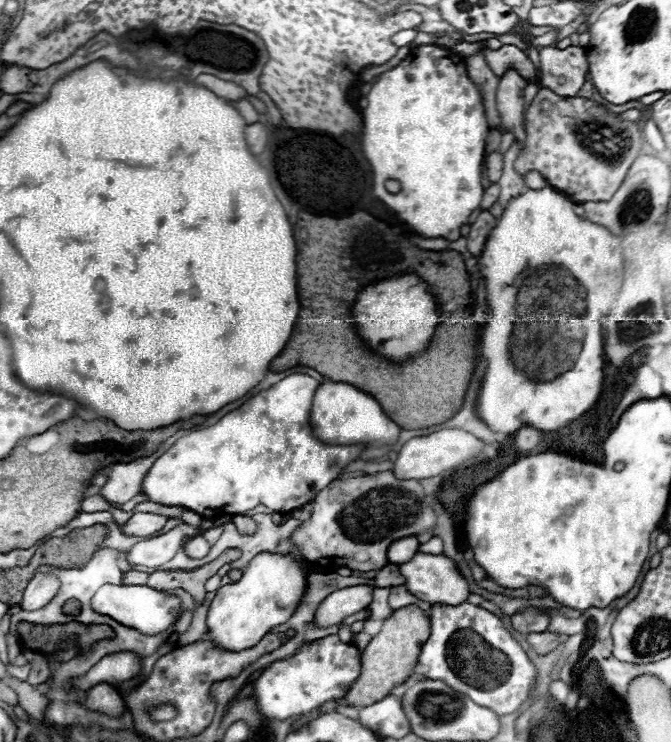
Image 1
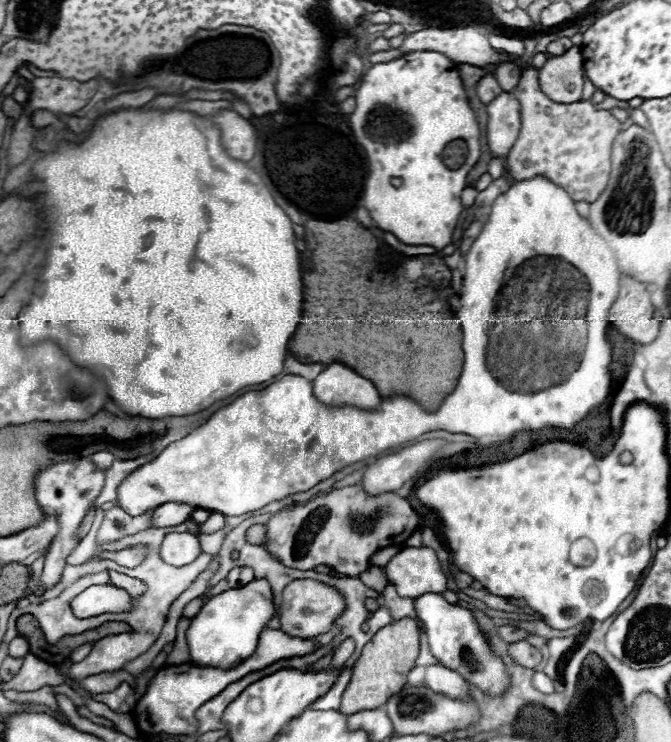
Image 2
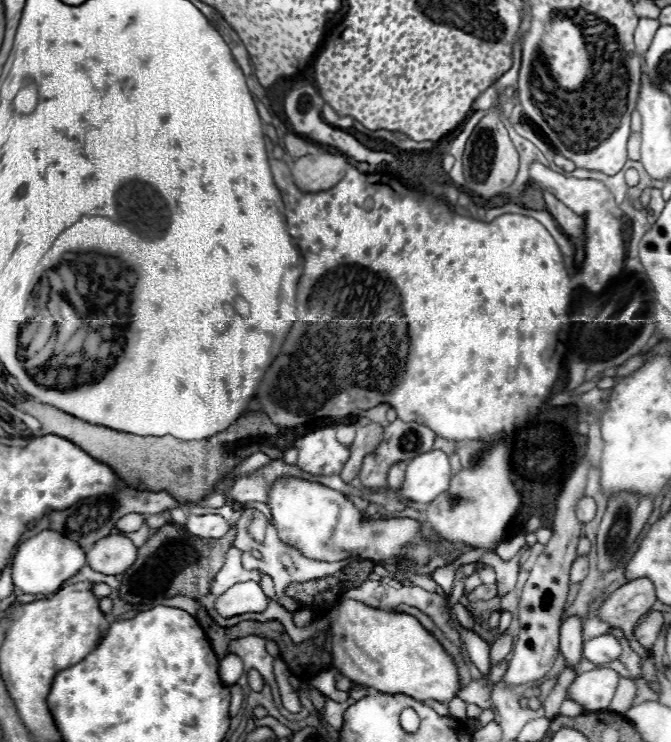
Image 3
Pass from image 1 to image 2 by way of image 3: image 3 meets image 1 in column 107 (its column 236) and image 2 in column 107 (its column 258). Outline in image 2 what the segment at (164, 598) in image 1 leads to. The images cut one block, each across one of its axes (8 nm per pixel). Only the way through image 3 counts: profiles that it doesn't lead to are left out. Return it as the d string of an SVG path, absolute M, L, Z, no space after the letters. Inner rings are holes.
M100 584L80 592L70 602L70 608L76 618L92 618L100 616L102 612L122 612L130 608L130 596L124 590Z

